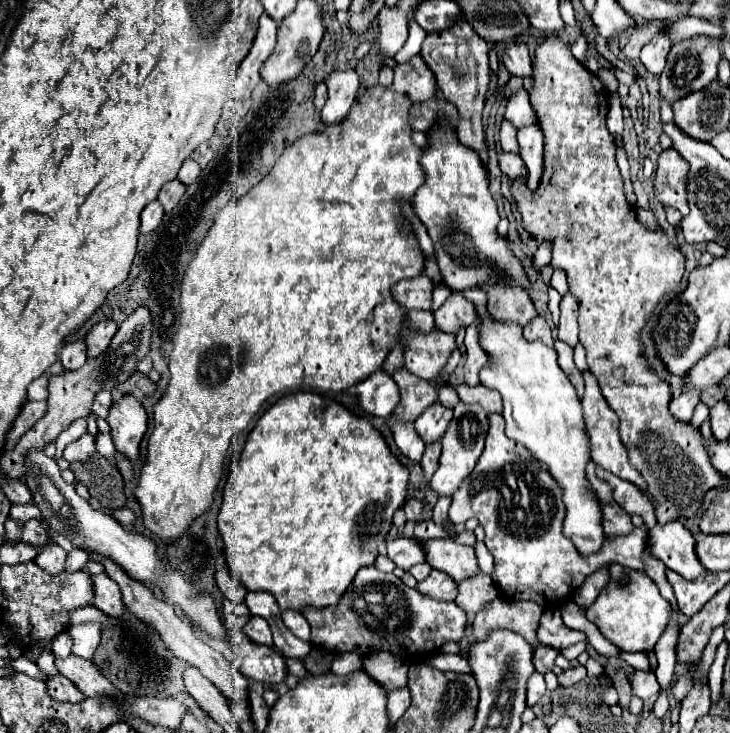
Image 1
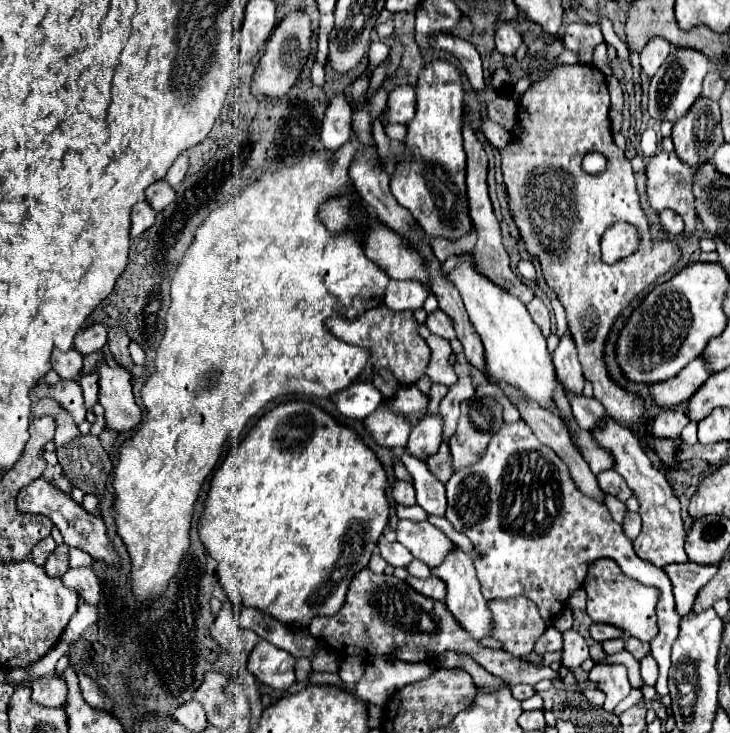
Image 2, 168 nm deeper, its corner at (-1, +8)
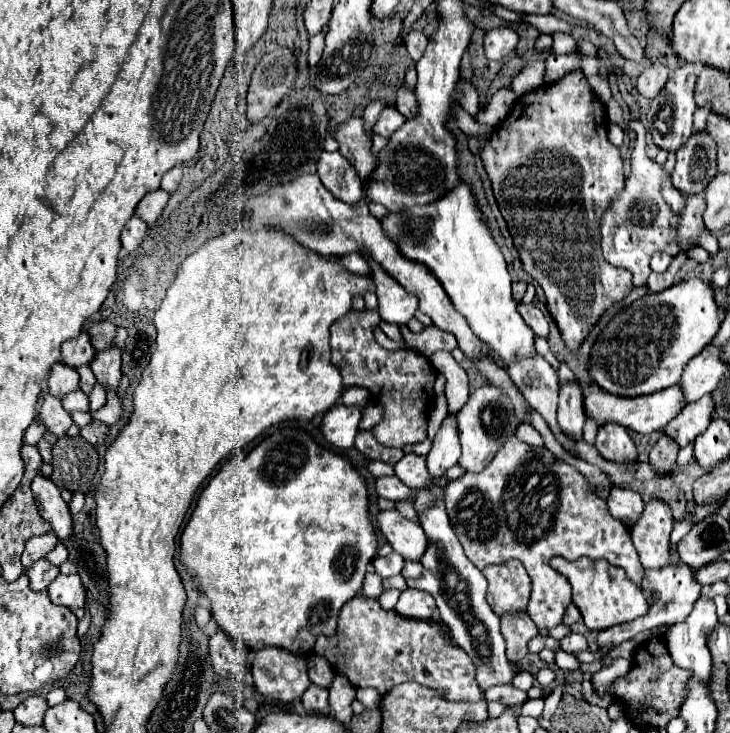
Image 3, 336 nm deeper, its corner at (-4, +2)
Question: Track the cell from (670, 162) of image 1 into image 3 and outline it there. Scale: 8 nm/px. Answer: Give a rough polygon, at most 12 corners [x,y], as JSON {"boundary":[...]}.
{"boundary":[[637,138],[631,176],[601,220],[609,264],[647,282],[655,250],[697,246],[703,194],[675,212],[661,194],[669,174]]}

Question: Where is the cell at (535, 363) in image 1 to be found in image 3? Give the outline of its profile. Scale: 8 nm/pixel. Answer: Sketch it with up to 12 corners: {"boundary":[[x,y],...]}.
{"boundary":[[463,180],[381,224],[505,364],[535,356]]}

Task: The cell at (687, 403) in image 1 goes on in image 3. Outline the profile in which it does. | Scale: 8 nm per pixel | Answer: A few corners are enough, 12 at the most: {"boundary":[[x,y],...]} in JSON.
{"boundary":[[663,434],[653,444],[649,462],[665,474],[677,460],[679,446]]}

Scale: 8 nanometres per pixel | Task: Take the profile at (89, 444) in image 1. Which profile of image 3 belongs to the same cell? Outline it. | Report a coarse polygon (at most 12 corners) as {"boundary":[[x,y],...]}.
{"boundary":[[45,396],[39,410],[47,430],[57,438],[73,424],[59,398]]}

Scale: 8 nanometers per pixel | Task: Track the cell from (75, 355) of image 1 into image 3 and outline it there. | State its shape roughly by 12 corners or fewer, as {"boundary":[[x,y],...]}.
{"boundary":[[57,362],[49,374],[49,394],[79,388],[77,370]]}

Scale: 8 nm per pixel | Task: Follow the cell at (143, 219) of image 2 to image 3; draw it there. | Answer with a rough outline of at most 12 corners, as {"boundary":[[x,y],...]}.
{"boundary":[[137,216],[121,232],[123,250],[137,250],[143,242],[147,222]]}

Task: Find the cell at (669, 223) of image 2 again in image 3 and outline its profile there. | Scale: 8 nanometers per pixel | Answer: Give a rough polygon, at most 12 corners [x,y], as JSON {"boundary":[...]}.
{"boundary":[[655,252],[651,258],[653,272],[665,272],[673,256]]}

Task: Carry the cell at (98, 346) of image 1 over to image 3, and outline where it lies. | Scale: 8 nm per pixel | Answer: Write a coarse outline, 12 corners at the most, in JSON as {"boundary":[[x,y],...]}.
{"boundary":[[89,334],[63,342],[61,356],[73,368],[95,358]]}

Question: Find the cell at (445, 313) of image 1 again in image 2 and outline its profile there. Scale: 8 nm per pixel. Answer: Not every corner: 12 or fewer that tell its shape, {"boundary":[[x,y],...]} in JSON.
{"boundary":[[440,310],[428,316],[426,326],[446,340],[456,338],[452,320]]}

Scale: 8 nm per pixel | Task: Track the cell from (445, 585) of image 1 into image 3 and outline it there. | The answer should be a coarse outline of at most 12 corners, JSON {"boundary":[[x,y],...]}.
{"boundary":[[403,590],[395,612],[405,618],[431,618],[431,594]]}

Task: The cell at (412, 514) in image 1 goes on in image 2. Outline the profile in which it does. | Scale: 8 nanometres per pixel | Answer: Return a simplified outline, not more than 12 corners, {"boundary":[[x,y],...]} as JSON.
{"boundary":[[394,480],[392,496],[398,504],[416,504],[414,488],[406,480]]}

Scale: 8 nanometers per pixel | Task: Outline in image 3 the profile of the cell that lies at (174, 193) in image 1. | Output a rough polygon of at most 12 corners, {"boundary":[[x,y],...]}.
{"boundary":[[163,190],[149,192],[135,214],[155,224],[169,202]]}

